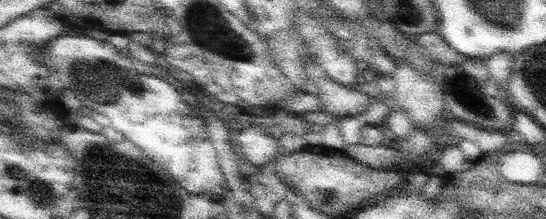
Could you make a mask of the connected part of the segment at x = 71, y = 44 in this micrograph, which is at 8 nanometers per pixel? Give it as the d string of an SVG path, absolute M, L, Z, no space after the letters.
M61 35L48 41L48 44L36 53L36 60L56 69L58 85L65 85L65 89L71 89L83 105L107 115L111 119L113 129L121 131L127 140L141 147L143 153L151 161L161 165L185 191L193 195L214 193L223 196L229 192L216 147L208 137L206 118L195 109L195 105L191 105L191 101L185 103L181 93L169 81L138 73L128 56L121 55L109 39L97 40L86 35Z

